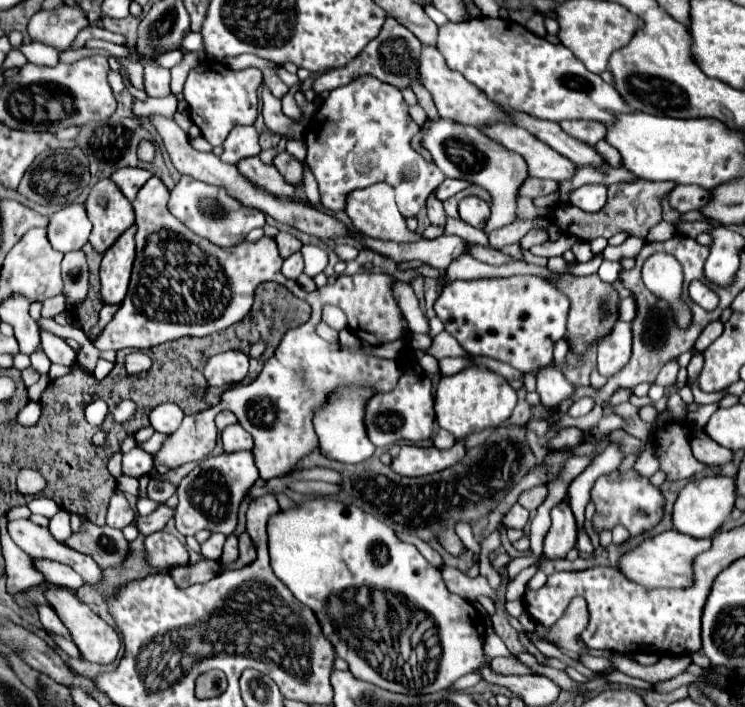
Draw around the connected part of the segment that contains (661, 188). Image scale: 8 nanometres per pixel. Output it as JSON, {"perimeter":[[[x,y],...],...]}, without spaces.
{"perimeter":[[[632,180],[624,184],[610,184],[608,186],[608,202],[600,212],[584,212],[572,204],[554,204],[550,222],[560,226],[562,234],[572,234],[580,240],[594,240],[598,236],[610,238],[618,232],[628,232],[630,236],[646,238],[648,230],[662,220],[662,198],[672,192],[672,182],[648,182],[648,180]]]}

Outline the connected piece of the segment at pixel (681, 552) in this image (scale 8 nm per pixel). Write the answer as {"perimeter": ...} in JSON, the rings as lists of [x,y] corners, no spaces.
{"perimeter":[[[668,530],[656,534],[652,538],[642,540],[636,548],[624,552],[618,560],[618,570],[628,580],[644,586],[644,588],[684,588],[692,582],[692,560],[710,548],[710,538],[696,540],[692,536],[680,534],[676,530]]]}

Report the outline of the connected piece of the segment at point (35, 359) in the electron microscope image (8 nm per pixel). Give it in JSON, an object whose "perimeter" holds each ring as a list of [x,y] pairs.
{"perimeter":[[[38,346],[32,354],[30,354],[30,360],[32,360],[32,368],[36,368],[40,374],[46,374],[50,370],[50,360],[48,356],[42,352],[42,346]]]}

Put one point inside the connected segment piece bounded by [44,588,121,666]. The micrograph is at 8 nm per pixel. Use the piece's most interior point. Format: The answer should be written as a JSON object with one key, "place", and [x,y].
{"place":[99,642]}

